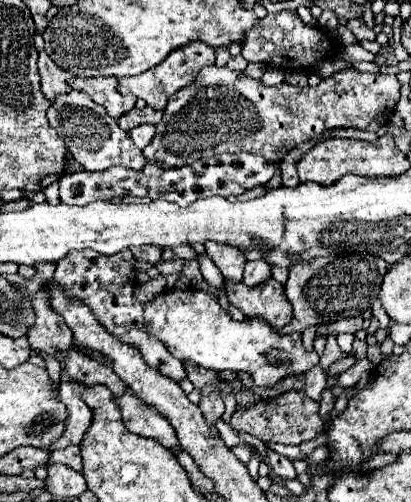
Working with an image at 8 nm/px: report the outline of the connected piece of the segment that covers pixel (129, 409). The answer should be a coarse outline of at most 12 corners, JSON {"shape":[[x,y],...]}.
{"shape":[[132,391],[114,401],[132,433],[166,449],[178,445],[172,425]]}

